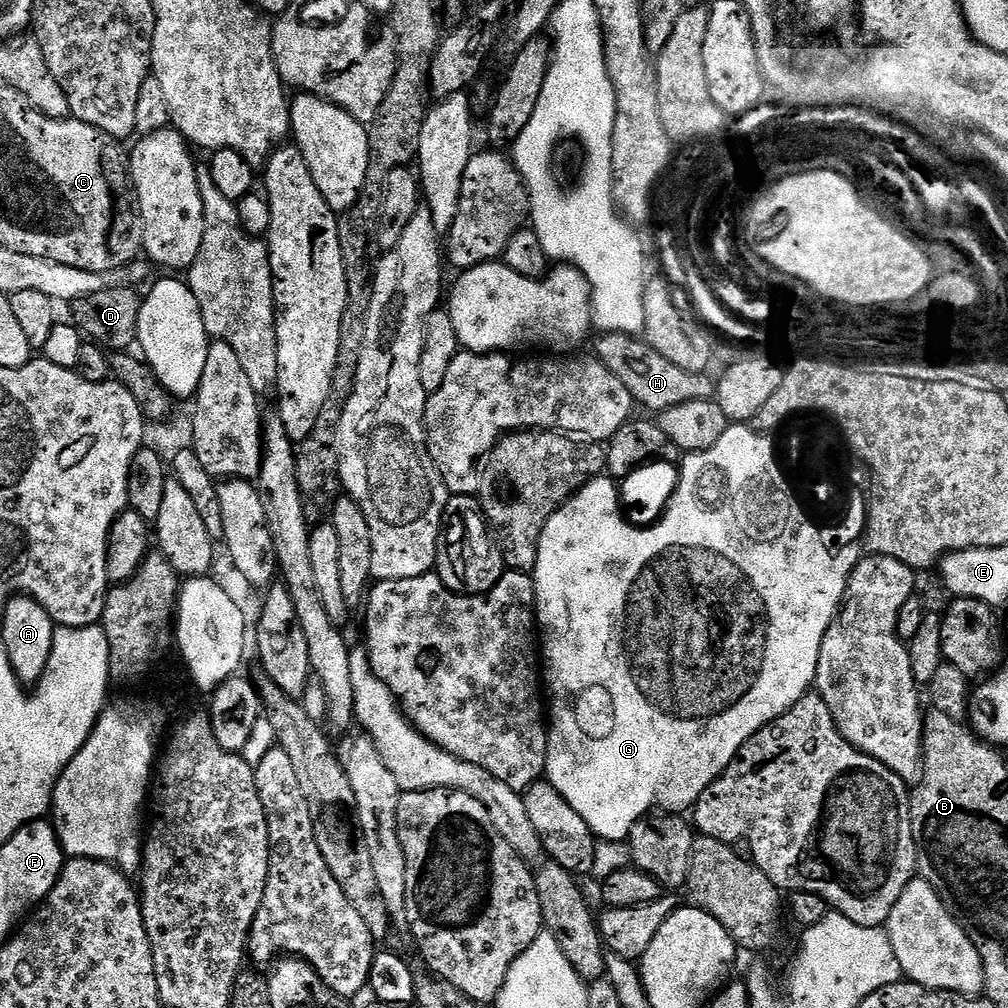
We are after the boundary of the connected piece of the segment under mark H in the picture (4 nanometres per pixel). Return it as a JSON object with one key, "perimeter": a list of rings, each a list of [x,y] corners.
{"perimeter":[[[606,332],[597,335],[596,349],[594,355],[597,360],[601,360],[610,370],[610,374],[615,374],[618,379],[630,390],[633,401],[644,408],[649,408],[652,414],[659,414],[670,410],[670,406],[682,406],[682,402],[698,402],[699,400],[710,400],[716,395],[716,380],[708,372],[691,372],[682,370],[682,366],[674,366],[670,358],[662,358],[658,350],[654,350],[643,339],[635,336],[627,336],[621,332]]]}

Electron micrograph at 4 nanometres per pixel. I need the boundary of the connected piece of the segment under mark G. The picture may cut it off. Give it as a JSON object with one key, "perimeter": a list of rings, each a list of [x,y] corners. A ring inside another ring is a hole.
{"perimeter":[[[733,423],[726,430],[726,434],[722,434],[722,438],[718,438],[718,442],[714,442],[714,446],[710,446],[710,450],[689,452],[683,459],[684,465],[680,464],[678,468],[679,480],[676,491],[669,501],[668,507],[665,508],[663,516],[651,526],[637,527],[625,519],[623,515],[620,517],[620,512],[622,514],[621,489],[618,487],[617,481],[601,474],[584,488],[579,488],[552,515],[550,522],[546,522],[546,526],[542,530],[542,538],[538,546],[538,562],[534,573],[536,581],[536,623],[539,628],[538,644],[542,649],[542,680],[546,685],[546,700],[550,705],[546,779],[548,783],[554,786],[554,790],[558,790],[562,794],[562,798],[566,798],[566,802],[570,802],[570,806],[574,806],[574,810],[578,810],[578,814],[582,814],[582,818],[586,818],[586,826],[590,826],[592,833],[600,840],[627,841],[635,824],[649,815],[655,809],[652,808],[655,804],[660,807],[657,809],[668,814],[684,814],[694,809],[698,798],[702,798],[706,788],[723,774],[726,766],[730,766],[730,762],[736,757],[738,750],[742,750],[742,746],[754,733],[762,730],[762,726],[777,720],[782,714],[786,714],[786,710],[793,708],[803,696],[809,695],[810,689],[816,683],[818,650],[822,650],[822,638],[826,638],[826,630],[840,610],[840,604],[844,600],[844,591],[854,566],[862,559],[861,550],[850,550],[846,546],[833,547],[829,540],[820,537],[820,532],[816,532],[816,528],[812,528],[812,524],[808,524],[808,520],[804,520],[804,516],[800,516],[800,508],[796,508],[796,504],[792,504],[792,496],[788,496],[788,488],[784,488],[784,480],[780,480],[780,472],[776,472],[776,464],[772,464],[772,448],[768,448],[768,440],[760,440],[760,432],[754,431],[748,424]]]}

